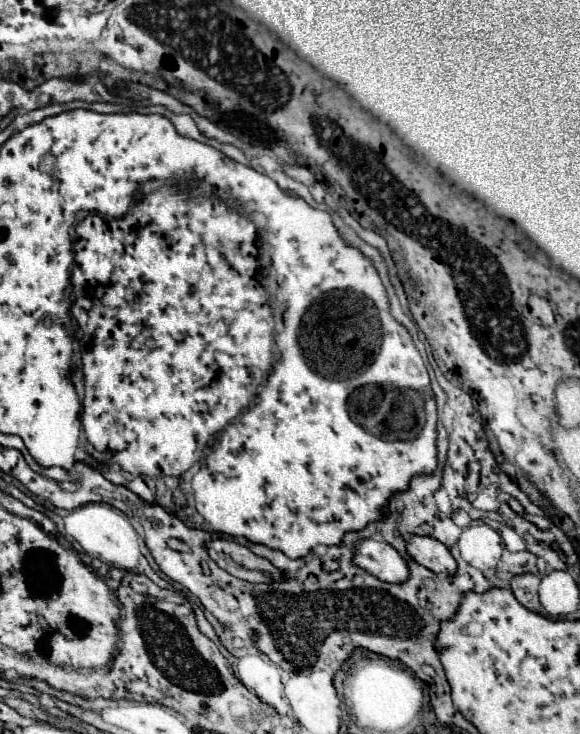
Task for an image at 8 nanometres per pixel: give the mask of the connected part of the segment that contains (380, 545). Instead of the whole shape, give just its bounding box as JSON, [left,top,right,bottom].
[354,540,408,584]

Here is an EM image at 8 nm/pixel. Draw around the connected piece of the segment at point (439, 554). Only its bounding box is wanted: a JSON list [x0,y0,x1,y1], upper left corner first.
[406,536,456,574]

